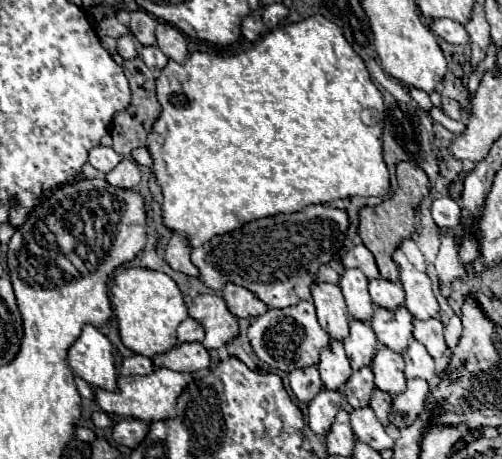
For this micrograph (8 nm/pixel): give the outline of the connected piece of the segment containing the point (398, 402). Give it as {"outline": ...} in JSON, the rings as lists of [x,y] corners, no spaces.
{"outline":[[[409,379],[405,393],[397,395],[393,399],[393,409],[391,409],[391,423],[397,425],[399,429],[409,427],[415,417],[423,411],[425,399],[429,395],[429,385],[423,379]]]}

